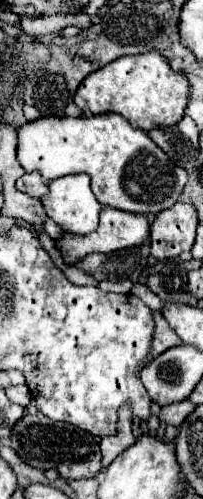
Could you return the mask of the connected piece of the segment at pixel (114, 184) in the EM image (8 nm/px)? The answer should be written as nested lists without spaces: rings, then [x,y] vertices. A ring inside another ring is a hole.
[[[115,112],[77,118],[37,118],[33,122],[25,122],[19,128],[17,160],[25,168],[25,172],[39,172],[45,182],[85,172],[91,176],[93,194],[103,206],[111,206],[133,214],[159,214],[171,208],[187,184],[187,170],[175,166],[167,158],[167,154],[149,138],[145,130],[131,128],[129,122]]]

